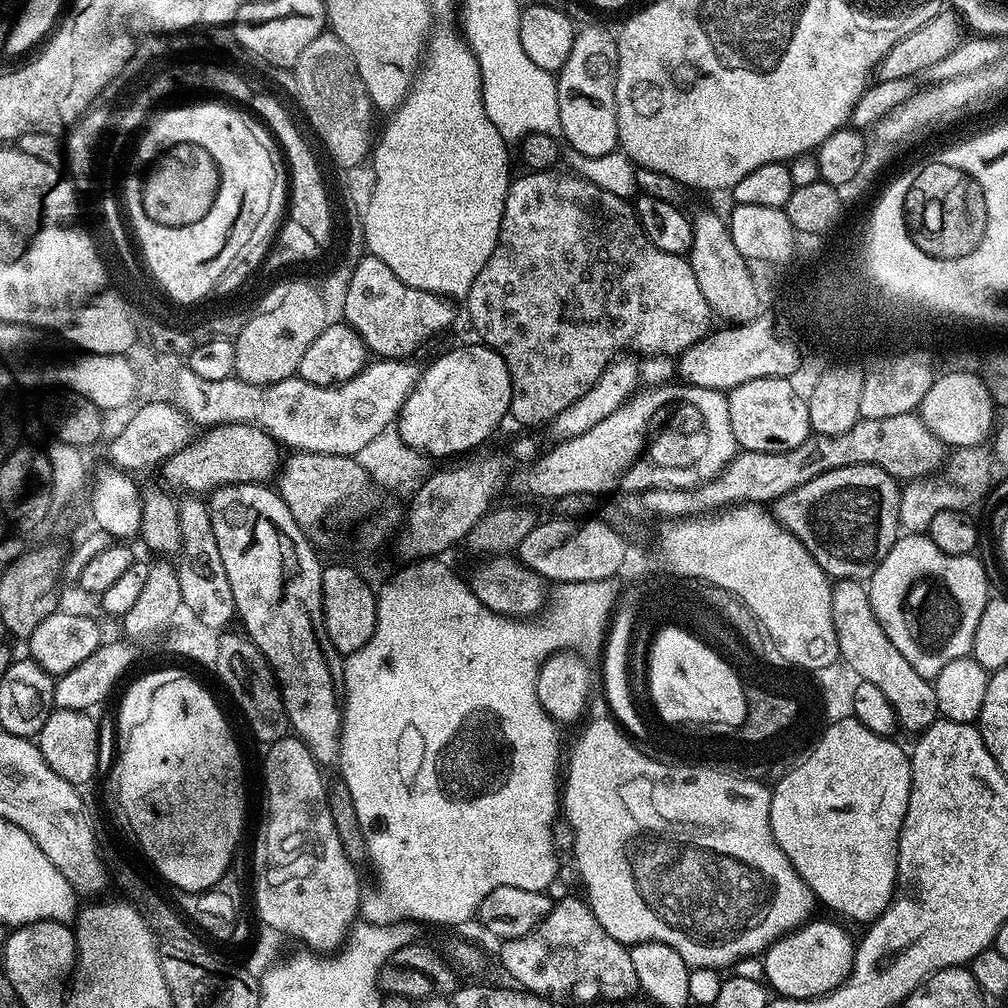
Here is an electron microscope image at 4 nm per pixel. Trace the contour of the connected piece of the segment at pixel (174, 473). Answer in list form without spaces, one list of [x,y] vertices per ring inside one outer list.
[[[218,424],[205,432],[208,432],[205,436],[199,435],[159,465],[158,473],[169,484],[169,489],[177,488],[180,492],[190,492],[186,494],[200,498],[204,496],[203,492],[211,494],[228,484],[266,482],[277,473],[282,458],[281,449],[261,428],[249,424]]]

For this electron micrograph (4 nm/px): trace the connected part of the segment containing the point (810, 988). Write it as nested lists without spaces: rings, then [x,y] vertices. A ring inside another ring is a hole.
[[[815,920],[805,922],[787,935],[777,937],[763,953],[763,979],[777,997],[809,1000],[815,996],[825,996],[827,992],[833,992],[850,974],[856,957],[854,940],[838,925],[828,920]]]

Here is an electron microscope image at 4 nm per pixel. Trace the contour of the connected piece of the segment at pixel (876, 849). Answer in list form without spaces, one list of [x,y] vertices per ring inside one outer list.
[[[854,718],[833,719],[824,744],[815,741],[813,752],[803,757],[776,787],[771,789],[770,830],[780,849],[790,858],[813,897],[840,916],[871,922],[888,908],[896,890],[896,863],[900,831],[912,789],[912,761],[895,739],[866,730]]]

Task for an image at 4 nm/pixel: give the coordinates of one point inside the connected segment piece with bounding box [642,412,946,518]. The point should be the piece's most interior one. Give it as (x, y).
(903, 446)

